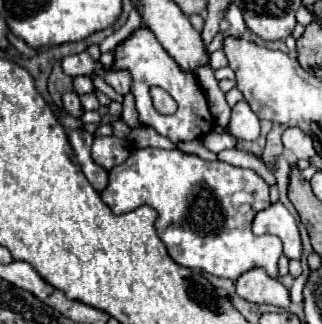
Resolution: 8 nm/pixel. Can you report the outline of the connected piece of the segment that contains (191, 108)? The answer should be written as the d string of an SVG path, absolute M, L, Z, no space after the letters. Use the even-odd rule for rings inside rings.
M138 27L122 45L116 47L114 65L118 69L128 69L132 73L132 79L134 79L132 93L136 97L136 111L138 111L142 125L152 127L160 135L168 137L172 143L194 141L214 129L214 117L208 111L208 101L206 101L196 77L192 73L184 73L176 65L176 61L162 49L162 45L158 43L158 39L154 37L154 33L148 27ZM152 85L162 87L164 91L168 91L174 97L174 101L178 103L178 111L174 115L160 115L154 109L152 97L148 93Z

